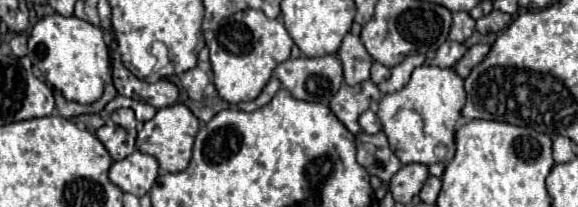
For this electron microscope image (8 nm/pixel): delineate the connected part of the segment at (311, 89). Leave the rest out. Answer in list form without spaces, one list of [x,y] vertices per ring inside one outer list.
[[[324,55],[324,57],[300,57],[300,59],[288,59],[280,63],[274,69],[274,75],[280,79],[282,87],[292,93],[292,97],[302,101],[318,101],[322,105],[328,105],[330,99],[340,89],[344,75],[342,75],[342,61],[336,55]]]

